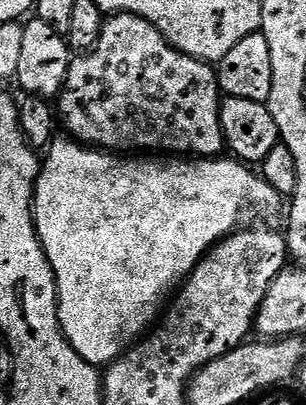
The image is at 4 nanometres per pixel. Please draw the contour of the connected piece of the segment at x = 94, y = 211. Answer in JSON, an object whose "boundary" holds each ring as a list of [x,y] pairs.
{"boundary":[[[68,135],[58,136],[47,156],[33,188],[37,238],[57,280],[61,330],[77,354],[98,367],[112,365],[138,338],[150,332],[175,290],[202,257],[238,228],[237,220],[248,201],[257,209],[273,209],[279,204],[277,192],[264,177],[236,159],[125,156],[83,145]]]}

